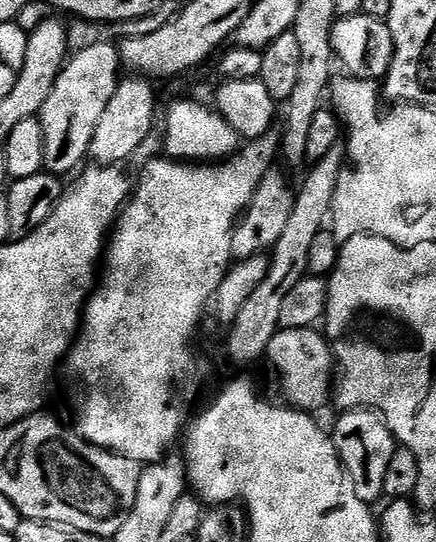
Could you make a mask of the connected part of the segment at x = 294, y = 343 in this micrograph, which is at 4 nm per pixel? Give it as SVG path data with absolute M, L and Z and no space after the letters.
M314 327L285 328L275 332L265 353L266 360L281 376L284 401L300 411L317 412L330 401L334 381L334 351L322 331Z

